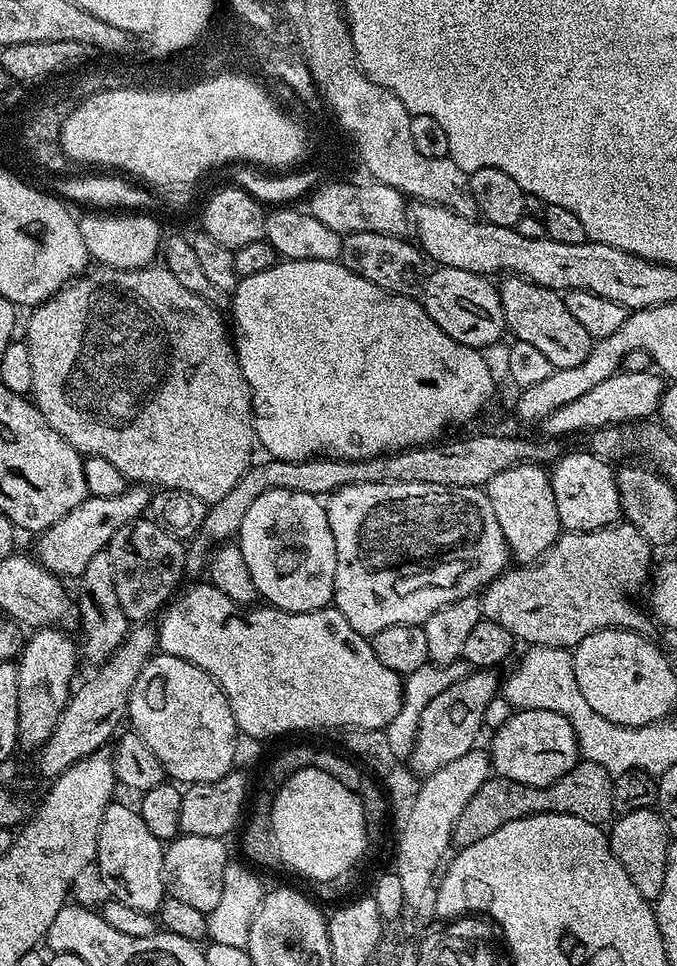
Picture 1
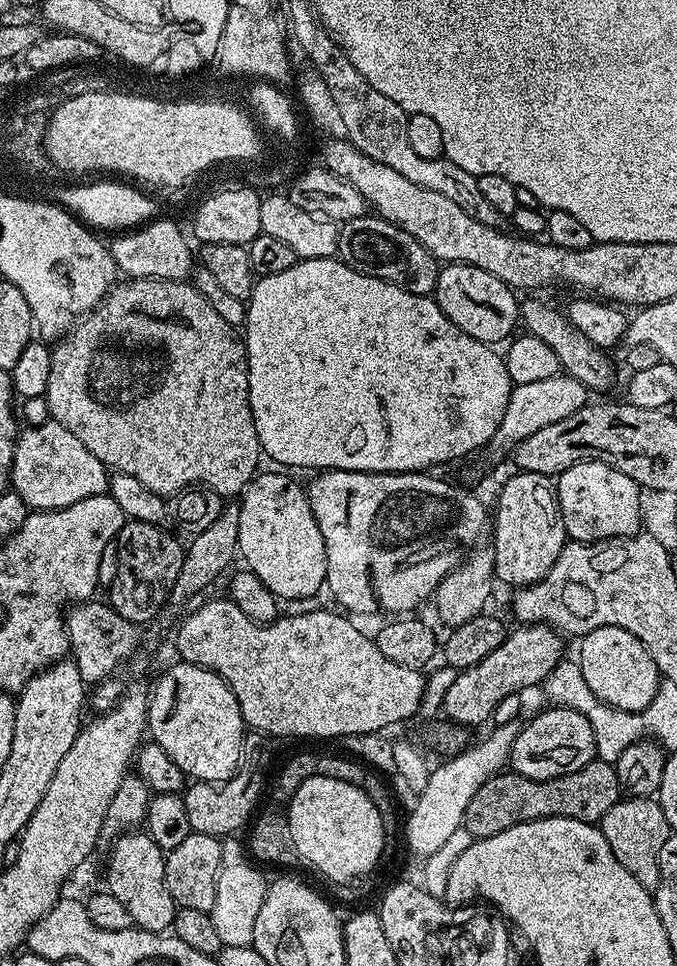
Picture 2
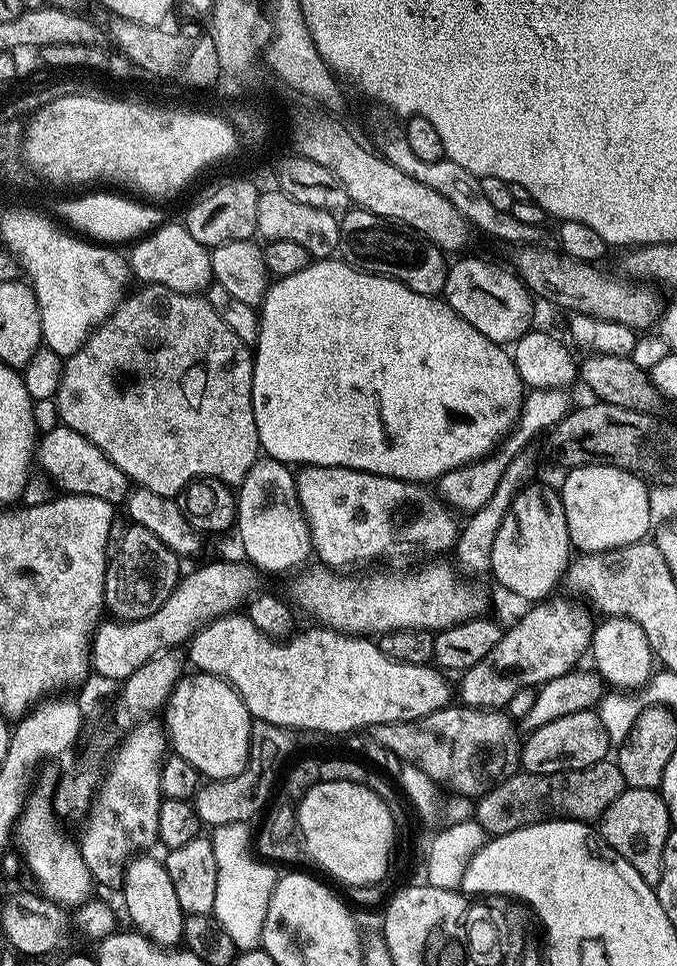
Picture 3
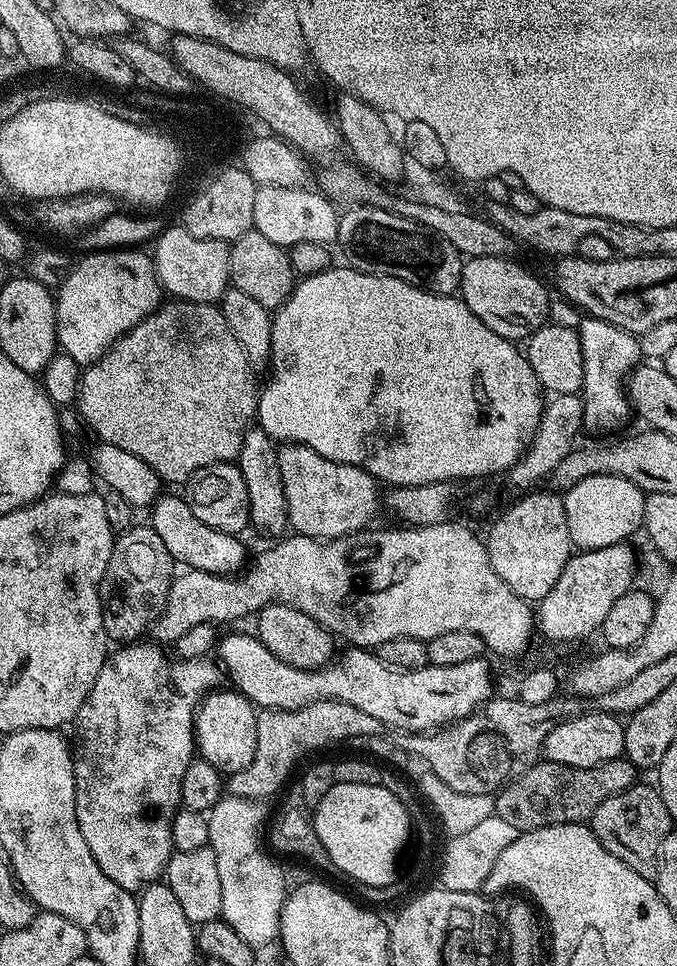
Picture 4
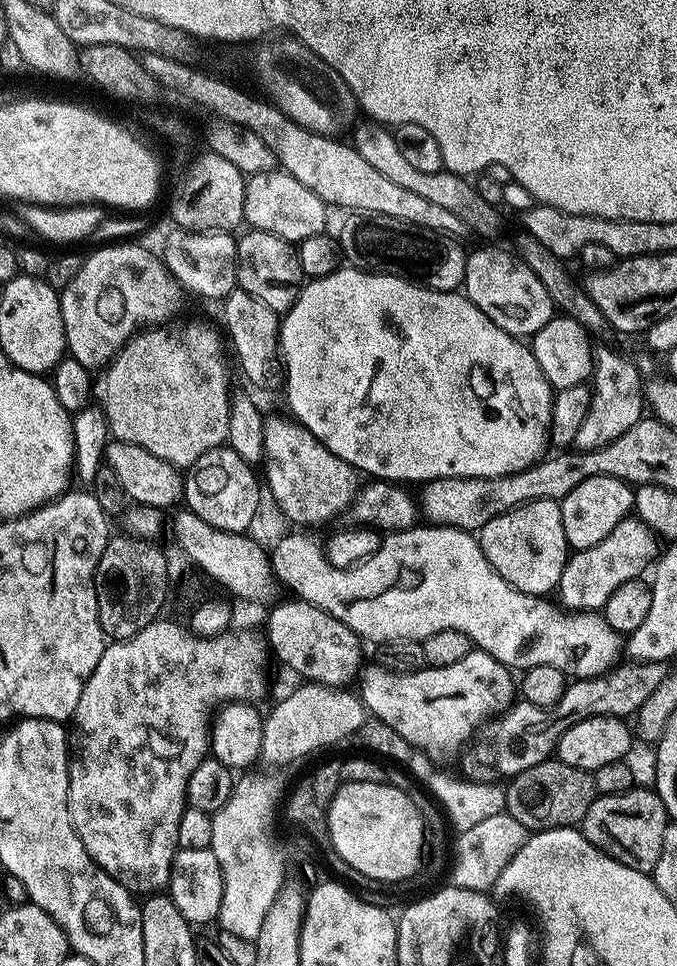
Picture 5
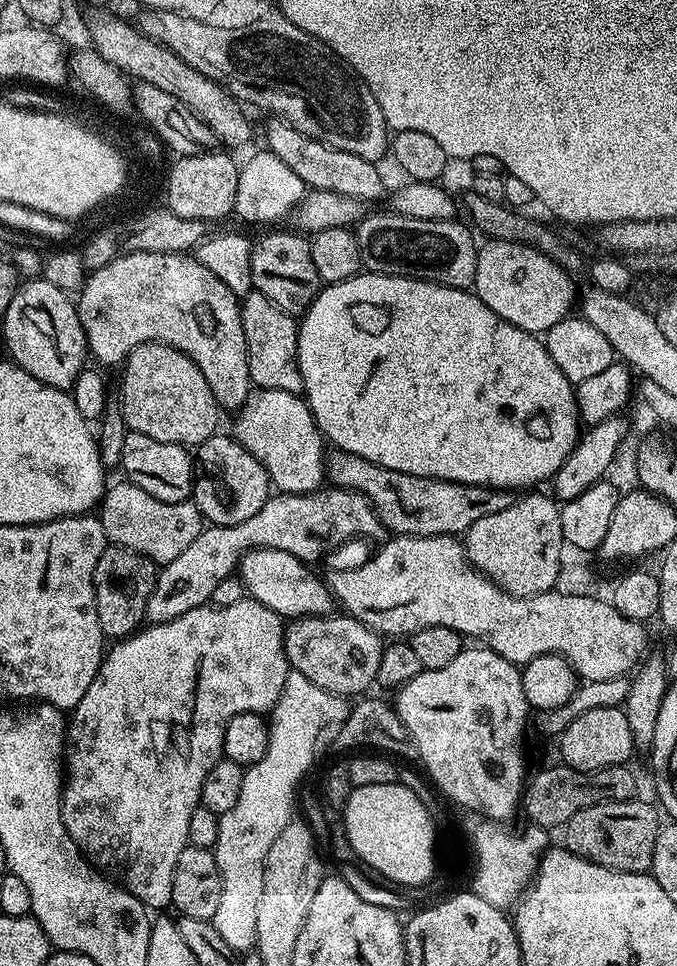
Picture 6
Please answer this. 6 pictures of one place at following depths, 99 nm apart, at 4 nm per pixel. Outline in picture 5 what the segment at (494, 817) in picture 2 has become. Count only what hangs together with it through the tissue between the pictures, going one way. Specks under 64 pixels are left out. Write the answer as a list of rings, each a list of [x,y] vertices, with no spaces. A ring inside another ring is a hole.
[[[549,758],[538,766],[530,766],[530,770],[522,770],[507,781],[506,812],[527,830],[571,828],[579,825],[586,810],[590,810],[599,796],[622,794],[633,787],[632,768],[624,760],[610,762],[610,766],[602,766],[591,772],[578,770],[574,766],[566,766],[566,762]]]

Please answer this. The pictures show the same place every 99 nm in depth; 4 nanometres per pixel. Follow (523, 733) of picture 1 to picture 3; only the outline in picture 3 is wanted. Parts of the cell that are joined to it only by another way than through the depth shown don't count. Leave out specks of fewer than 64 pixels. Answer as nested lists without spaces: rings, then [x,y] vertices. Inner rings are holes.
[[[595,711],[575,712],[566,714],[566,718],[554,718],[554,722],[546,722],[546,726],[538,726],[533,732],[527,733],[520,750],[520,763],[523,771],[537,772],[545,776],[555,772],[566,772],[569,768],[585,768],[594,766],[594,762],[609,759],[610,741],[606,726],[602,726],[599,715]]]

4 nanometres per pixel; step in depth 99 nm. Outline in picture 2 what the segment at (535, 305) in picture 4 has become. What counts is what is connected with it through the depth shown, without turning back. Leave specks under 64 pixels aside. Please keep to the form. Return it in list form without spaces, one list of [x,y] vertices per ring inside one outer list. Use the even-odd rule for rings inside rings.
[[[451,262],[441,267],[434,293],[437,306],[443,310],[446,318],[450,318],[450,322],[454,322],[454,326],[458,326],[458,330],[470,334],[470,338],[478,338],[478,342],[493,346],[499,345],[499,340],[507,341],[517,331],[515,328],[516,326],[518,328],[518,321],[521,319],[521,305],[518,299],[516,300],[516,296],[517,293],[506,282],[502,282],[502,278],[494,278],[494,274],[486,274],[486,270],[478,266]]]

